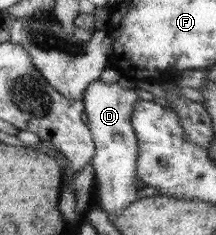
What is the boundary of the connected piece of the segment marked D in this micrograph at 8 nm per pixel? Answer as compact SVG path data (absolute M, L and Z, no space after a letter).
M99 79L86 88L82 101L88 115L88 129L95 142L95 153L91 160L95 180L93 199L110 218L117 210L136 202L139 199L138 192L143 188L136 172L138 139L131 122L134 105L140 98L135 88L122 88L120 84L110 84Z

